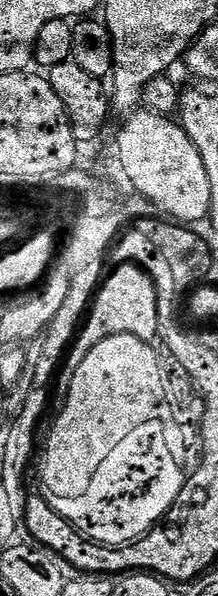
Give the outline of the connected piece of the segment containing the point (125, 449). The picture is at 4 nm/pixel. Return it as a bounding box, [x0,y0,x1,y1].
[42,334,186,544]

